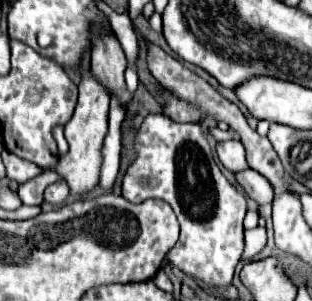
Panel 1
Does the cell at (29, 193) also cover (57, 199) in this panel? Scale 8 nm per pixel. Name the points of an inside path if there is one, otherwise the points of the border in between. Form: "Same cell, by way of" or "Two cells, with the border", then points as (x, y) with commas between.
Two cells, with the border (44, 202), (44, 192), (46, 188), (52, 185), (53, 183), (56, 183), (63, 179)

